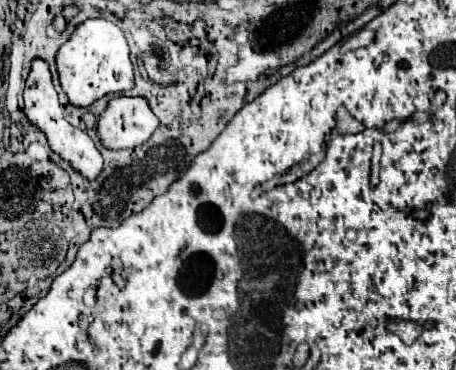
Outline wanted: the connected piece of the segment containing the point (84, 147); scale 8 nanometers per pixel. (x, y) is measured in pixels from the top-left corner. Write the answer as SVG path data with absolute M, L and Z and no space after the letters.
M36 58L30 64L30 74L26 78L26 88L24 88L24 112L26 112L28 120L46 134L52 150L56 154L60 154L64 160L68 160L80 174L84 174L90 180L100 174L100 170L102 170L102 156L100 156L98 148L94 146L94 142L88 138L86 132L70 126L62 118L60 102L58 102L58 92L56 92L54 84L52 84L50 68L48 68L48 64L42 58Z

